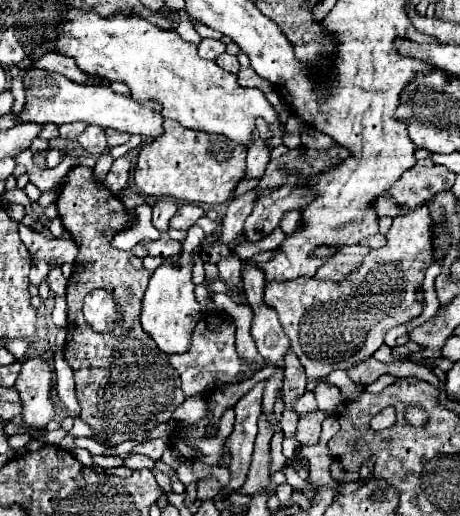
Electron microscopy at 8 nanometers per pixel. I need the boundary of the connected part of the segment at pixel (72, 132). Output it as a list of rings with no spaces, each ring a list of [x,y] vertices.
[[[70,123],[70,125],[62,125],[60,127],[60,137],[66,141],[76,141],[78,135],[86,129],[84,123]]]

